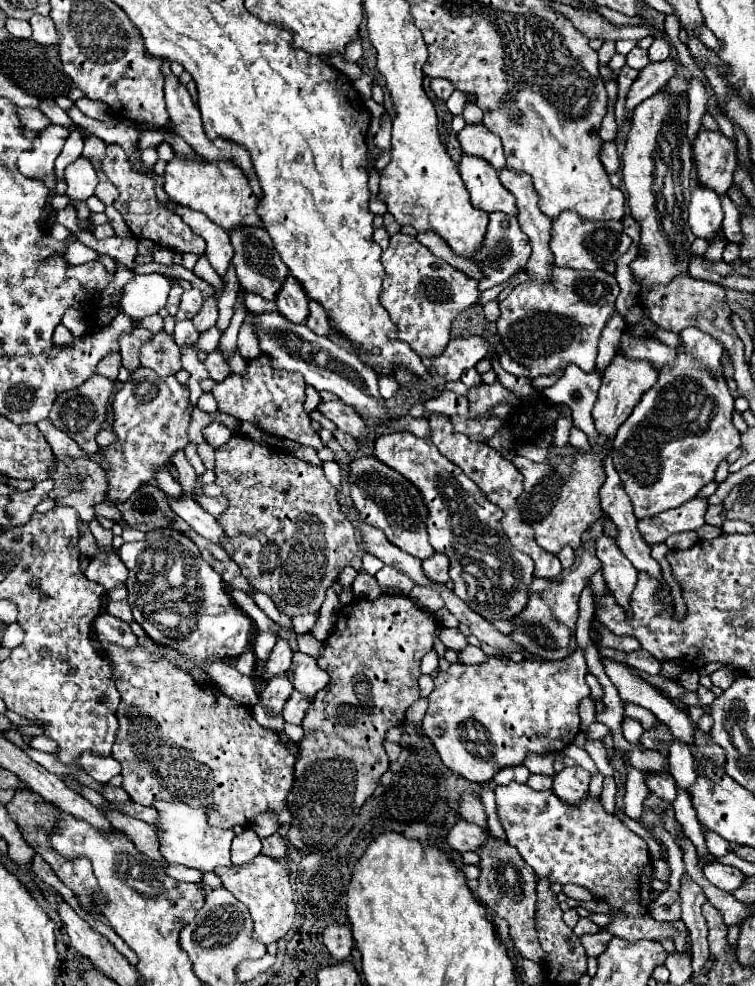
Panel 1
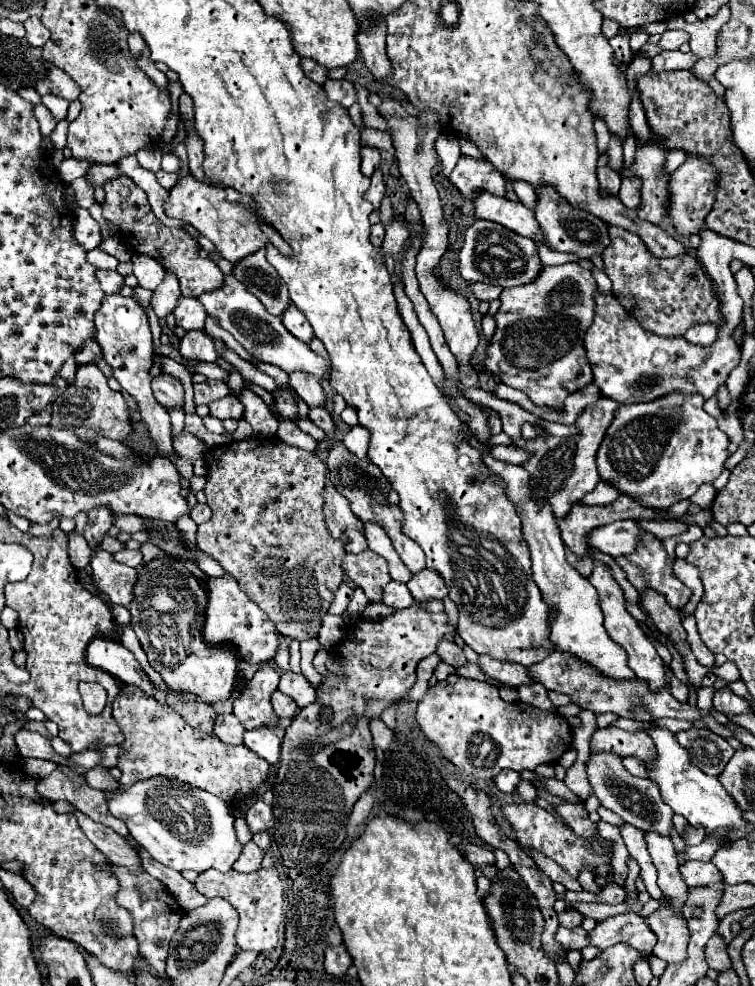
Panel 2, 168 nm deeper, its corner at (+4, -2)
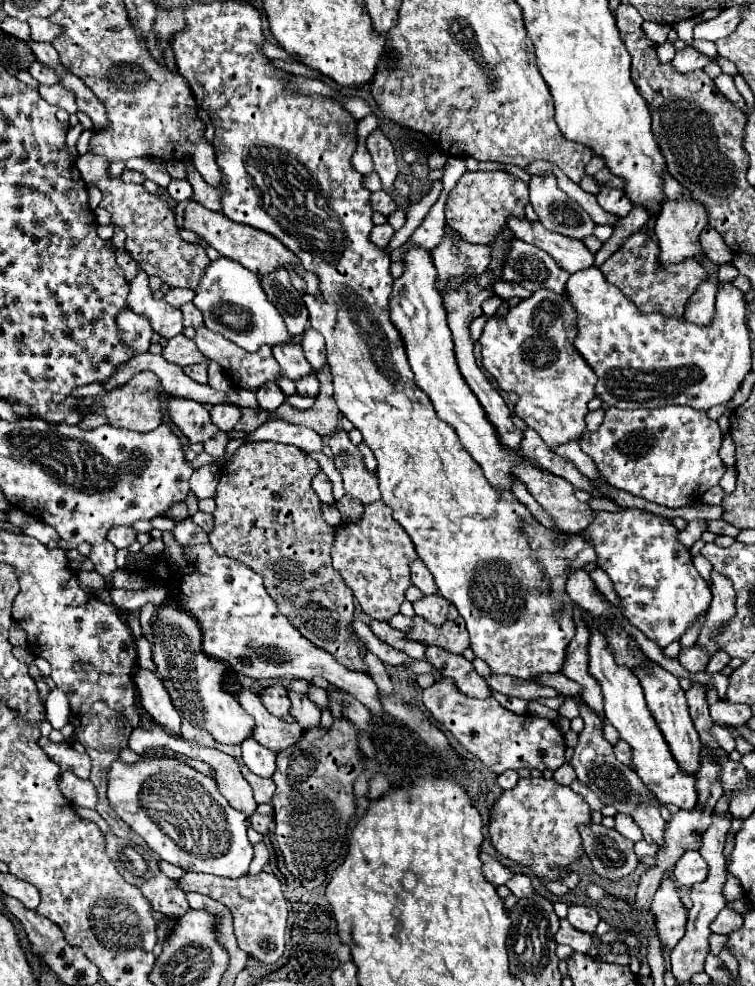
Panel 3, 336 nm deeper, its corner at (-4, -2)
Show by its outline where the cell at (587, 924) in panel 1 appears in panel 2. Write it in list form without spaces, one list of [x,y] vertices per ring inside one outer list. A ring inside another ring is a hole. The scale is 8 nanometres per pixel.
[[[558,927],[556,941],[560,941],[566,949],[584,949],[588,945],[588,933],[582,927],[576,927],[576,929]]]

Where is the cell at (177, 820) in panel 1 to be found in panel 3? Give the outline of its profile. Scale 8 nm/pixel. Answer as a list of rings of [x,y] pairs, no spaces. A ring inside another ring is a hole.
[[[140,755],[136,763],[128,765],[120,759],[112,761],[108,771],[108,801],[110,807],[118,813],[118,817],[136,831],[148,847],[160,855],[162,861],[182,867],[184,871],[208,873],[228,879],[238,879],[248,873],[248,865],[252,861],[252,845],[246,837],[248,819],[242,811],[234,809],[216,789],[216,783],[204,773],[176,761],[176,757]]]

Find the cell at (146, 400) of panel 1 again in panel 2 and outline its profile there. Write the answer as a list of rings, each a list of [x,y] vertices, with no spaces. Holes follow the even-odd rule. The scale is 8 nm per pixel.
[[[98,505],[96,509],[92,509],[88,513],[88,525],[84,531],[84,537],[88,541],[90,547],[98,547],[102,537],[108,533],[108,529],[112,527],[112,509],[108,509],[108,505]]]

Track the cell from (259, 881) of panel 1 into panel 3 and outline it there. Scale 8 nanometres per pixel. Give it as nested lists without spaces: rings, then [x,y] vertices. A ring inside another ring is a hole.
[[[186,873],[176,881],[176,887],[184,893],[196,891],[208,895],[220,903],[224,903],[234,917],[234,935],[238,939],[240,949],[250,957],[262,963],[276,963],[284,953],[284,933],[288,919],[288,903],[282,895],[282,885],[272,873],[244,875],[240,879],[226,879],[206,873]]]

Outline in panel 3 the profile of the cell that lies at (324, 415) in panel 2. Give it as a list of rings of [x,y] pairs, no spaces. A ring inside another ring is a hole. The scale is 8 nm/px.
[[[312,373],[312,375],[306,375],[306,377],[298,379],[296,389],[298,389],[298,393],[302,397],[316,397],[318,395],[318,379],[316,379],[316,375]]]

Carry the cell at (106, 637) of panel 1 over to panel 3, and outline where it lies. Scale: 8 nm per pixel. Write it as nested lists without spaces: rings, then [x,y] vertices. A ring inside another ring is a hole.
[[[138,667],[136,673],[134,673],[134,683],[136,683],[138,691],[140,691],[140,705],[150,713],[150,717],[158,725],[172,731],[174,735],[180,735],[182,717],[172,707],[170,695],[166,693],[162,681],[154,673]]]

